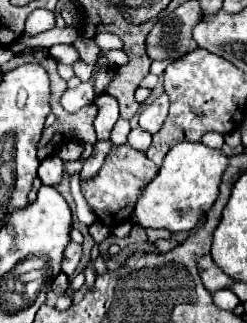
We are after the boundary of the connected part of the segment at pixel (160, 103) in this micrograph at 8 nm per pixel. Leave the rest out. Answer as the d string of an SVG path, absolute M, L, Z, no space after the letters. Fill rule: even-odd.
M162 94L160 98L156 98L150 106L146 106L140 112L140 122L138 124L140 124L142 130L146 130L150 134L156 134L162 128L166 116L168 116L168 96Z

